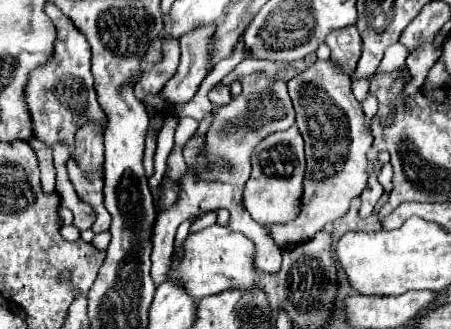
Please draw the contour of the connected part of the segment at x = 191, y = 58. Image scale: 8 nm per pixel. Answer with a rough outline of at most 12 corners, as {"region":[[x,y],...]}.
{"region":[[215,24],[181,38],[181,60],[159,98],[189,102],[209,74],[207,50]]}

